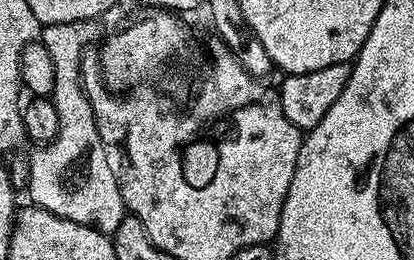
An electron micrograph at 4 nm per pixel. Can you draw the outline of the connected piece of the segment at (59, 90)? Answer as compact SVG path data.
M93 21L83 23L64 23L61 27L45 27L40 42L45 44L47 53L51 53L51 61L55 61L55 85L51 100L58 114L58 133L51 142L38 146L37 151L29 159L29 195L32 206L42 207L67 221L75 221L79 225L94 227L105 235L112 236L119 227L119 221L126 215L125 202L121 196L121 184L118 172L113 172L109 164L106 144L101 142L99 129L95 125L95 113L85 96L85 87L81 84L81 59L85 56L89 43L97 35L98 24Z

